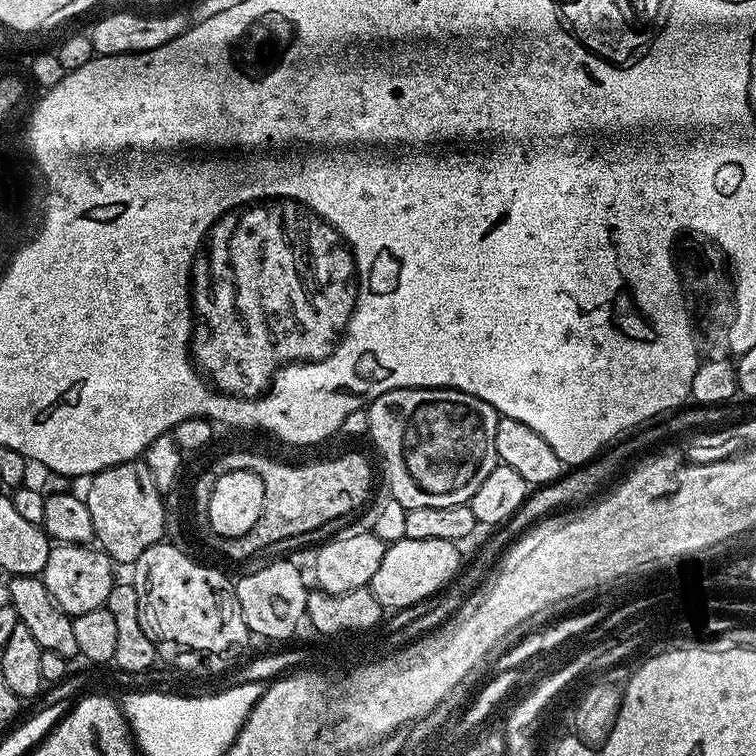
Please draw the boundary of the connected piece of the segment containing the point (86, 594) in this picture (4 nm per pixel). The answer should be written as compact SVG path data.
M52 544L50 554L46 558L46 566L42 573L42 579L46 590L50 592L50 598L68 616L86 614L86 610L98 610L105 607L108 595L114 583L112 577L114 562L99 547L85 546L82 544Z

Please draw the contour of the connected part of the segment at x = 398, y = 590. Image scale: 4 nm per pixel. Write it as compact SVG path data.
M405 538L396 543L389 543L384 550L382 566L378 566L370 585L381 609L408 608L411 604L420 603L423 605L429 598L435 597L441 589L451 584L462 567L460 552L456 548L459 547L451 540Z

